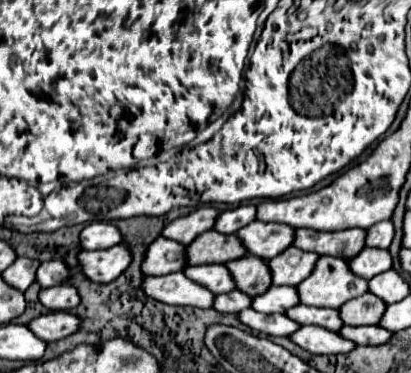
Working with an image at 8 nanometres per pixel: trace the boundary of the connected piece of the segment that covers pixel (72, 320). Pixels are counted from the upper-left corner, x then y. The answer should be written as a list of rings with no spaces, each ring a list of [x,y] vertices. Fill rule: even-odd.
[[[55,311],[55,313],[47,313],[29,321],[27,327],[35,337],[39,337],[45,343],[51,343],[51,341],[67,337],[69,333],[75,333],[75,329],[79,329],[79,317],[71,313]]]

